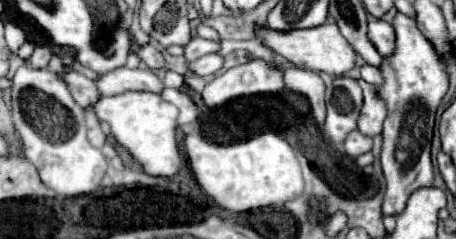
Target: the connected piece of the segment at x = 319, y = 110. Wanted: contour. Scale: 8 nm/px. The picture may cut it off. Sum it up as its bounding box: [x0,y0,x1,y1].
[278,66,326,128]

